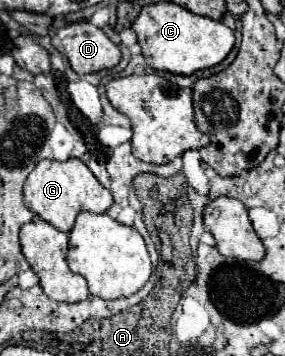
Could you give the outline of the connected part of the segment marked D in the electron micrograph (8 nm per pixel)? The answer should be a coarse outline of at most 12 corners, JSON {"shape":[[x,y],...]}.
{"shape":[[92,23],[56,29],[78,75],[110,69],[120,49]]}

